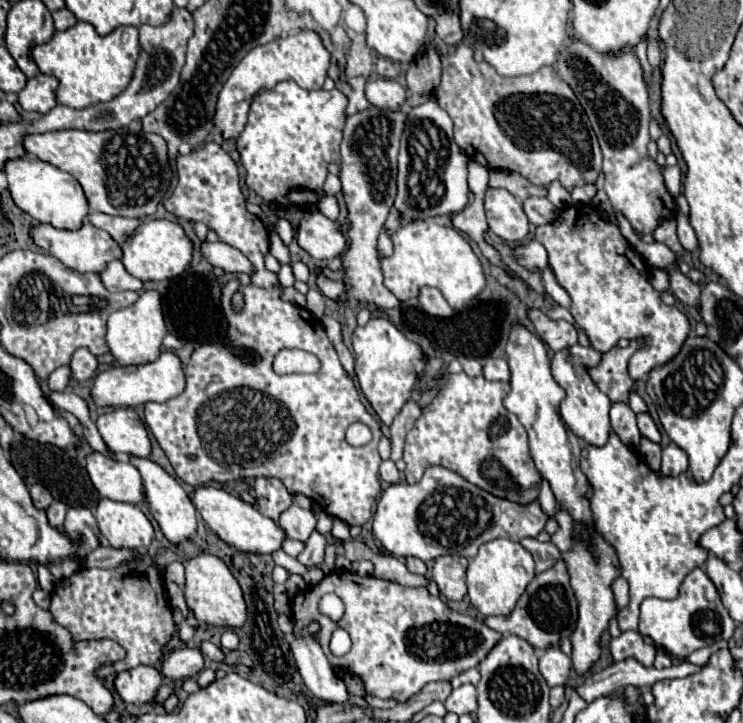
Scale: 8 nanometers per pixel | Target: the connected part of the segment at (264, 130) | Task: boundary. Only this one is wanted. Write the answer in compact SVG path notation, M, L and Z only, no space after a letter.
M292 80L280 82L272 90L260 92L250 104L250 116L242 134L236 138L236 150L240 152L242 166L246 168L248 190L280 208L288 208L292 204L312 208L318 206L318 202L326 196L324 180L328 176L328 166L340 164L340 142L346 122L346 106L348 98L338 88L304 90Z

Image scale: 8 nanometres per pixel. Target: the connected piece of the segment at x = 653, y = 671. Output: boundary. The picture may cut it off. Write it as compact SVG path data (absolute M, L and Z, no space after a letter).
M628 658L622 662L614 662L612 666L594 672L594 678L588 676L584 678L584 682L576 688L578 694L586 700L592 702L600 696L610 696L614 692L620 692L626 686L636 686L636 688L648 688L658 680L666 680L666 678L686 678L688 674L696 674L696 670L700 670L700 666L684 662L678 666L670 666L670 668L644 668L638 660Z

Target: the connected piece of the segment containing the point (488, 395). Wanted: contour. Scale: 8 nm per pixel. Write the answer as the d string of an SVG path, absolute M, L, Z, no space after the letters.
M464 372L450 374L446 386L436 396L434 404L426 412L422 412L416 426L406 434L406 444L404 444L406 482L408 484L420 482L428 466L444 466L460 474L464 480L472 482L474 486L480 486L482 490L496 494L496 498L508 498L510 502L520 502L520 504L536 502L540 494L542 476L528 454L528 436L524 426L502 404L508 390L510 390L508 382L490 382L484 376L470 378Z

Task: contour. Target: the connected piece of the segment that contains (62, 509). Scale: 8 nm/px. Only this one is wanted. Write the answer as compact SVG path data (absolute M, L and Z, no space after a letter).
M54 500L54 502L50 504L50 508L48 508L46 516L48 516L48 522L50 522L50 526L52 526L52 528L56 528L56 530L64 532L64 516L66 516L66 506L64 506L62 502Z

